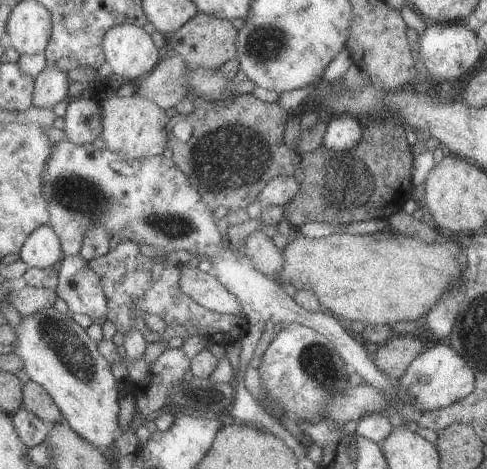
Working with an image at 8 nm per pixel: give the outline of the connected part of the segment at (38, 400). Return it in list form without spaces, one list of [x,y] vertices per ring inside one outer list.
[[[28,379],[22,386],[23,406],[48,426],[59,423],[63,414],[50,395],[38,383]]]

